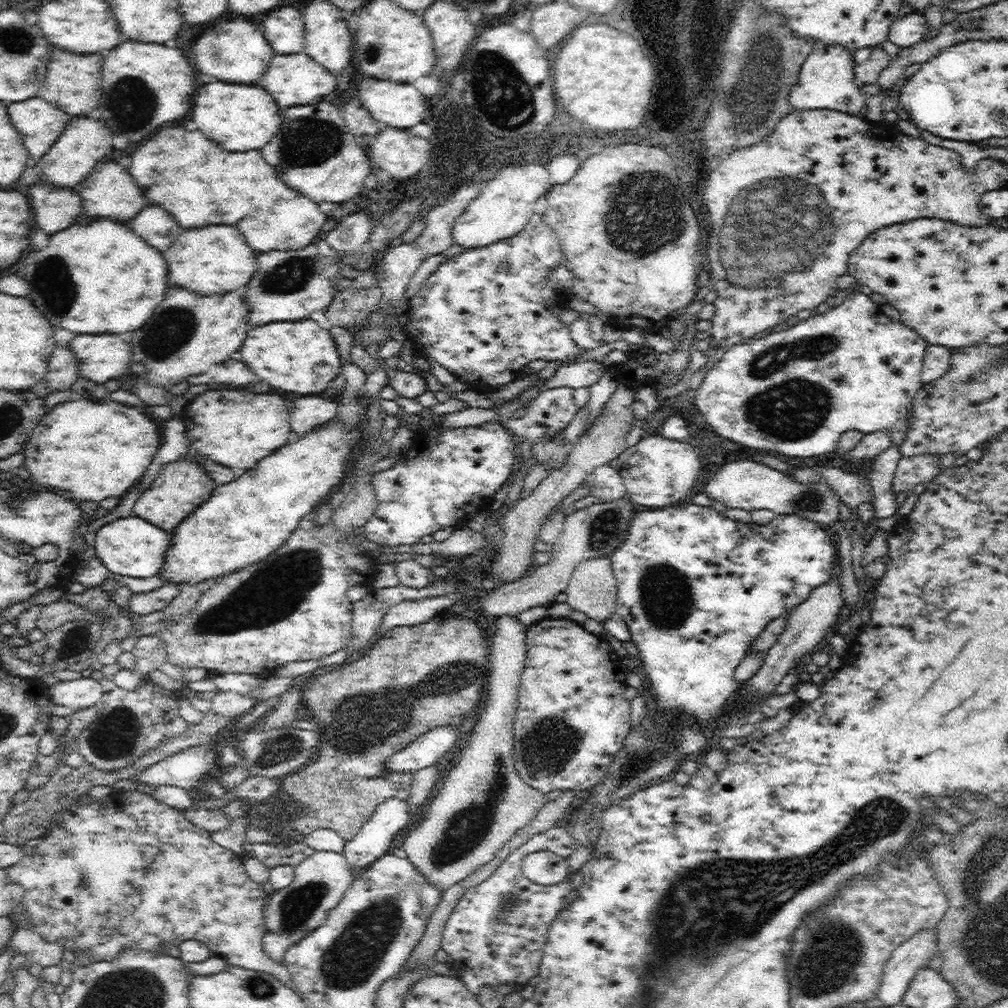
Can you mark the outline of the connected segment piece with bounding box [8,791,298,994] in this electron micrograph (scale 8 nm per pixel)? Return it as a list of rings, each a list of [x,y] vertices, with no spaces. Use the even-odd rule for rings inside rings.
[[[137,791],[116,793],[112,800],[104,805],[98,805],[90,801],[87,805],[74,805],[72,810],[68,810],[63,814],[63,817],[52,828],[47,830],[47,833],[42,837],[35,838],[26,842],[23,846],[24,856],[20,862],[8,868],[9,890],[14,897],[16,904],[22,903],[25,905],[25,913],[14,913],[13,918],[16,922],[31,918],[34,924],[37,924],[37,929],[41,935],[48,940],[56,941],[63,937],[66,939],[64,947],[73,949],[86,948],[86,954],[93,957],[96,961],[110,960],[120,948],[146,948],[148,950],[157,950],[160,952],[173,952],[177,945],[184,940],[196,939],[203,942],[214,955],[222,957],[227,964],[238,965],[242,968],[266,972],[266,974],[274,976],[289,990],[298,994],[298,989],[292,981],[292,977],[288,967],[280,961],[271,959],[263,950],[260,938],[264,934],[264,917],[263,906],[266,904],[268,895],[262,889],[262,884],[254,882],[248,877],[244,865],[242,864],[243,856],[237,855],[228,848],[224,848],[209,838],[209,833],[206,829],[193,825],[180,816],[178,810],[162,805],[151,798],[149,794],[140,793]]]

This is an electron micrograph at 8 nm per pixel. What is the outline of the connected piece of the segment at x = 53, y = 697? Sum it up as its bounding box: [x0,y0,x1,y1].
[48,677,105,709]

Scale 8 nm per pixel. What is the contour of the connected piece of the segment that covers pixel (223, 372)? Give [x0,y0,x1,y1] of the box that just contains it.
[184,360,256,384]

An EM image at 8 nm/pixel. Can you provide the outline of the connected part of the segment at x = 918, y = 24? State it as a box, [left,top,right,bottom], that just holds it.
[889,12,932,47]

